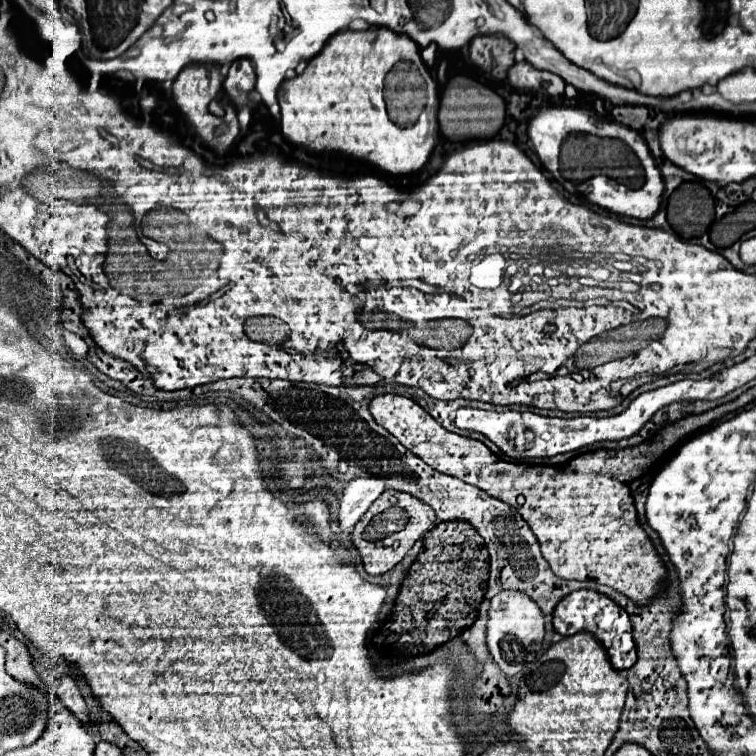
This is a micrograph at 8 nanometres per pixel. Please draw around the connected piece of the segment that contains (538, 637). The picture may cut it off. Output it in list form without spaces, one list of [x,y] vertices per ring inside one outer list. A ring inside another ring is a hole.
[[[503,591],[491,599],[485,645],[505,677],[513,677],[521,673],[527,663],[533,663],[541,655],[543,635],[545,635],[543,613],[525,593]]]

